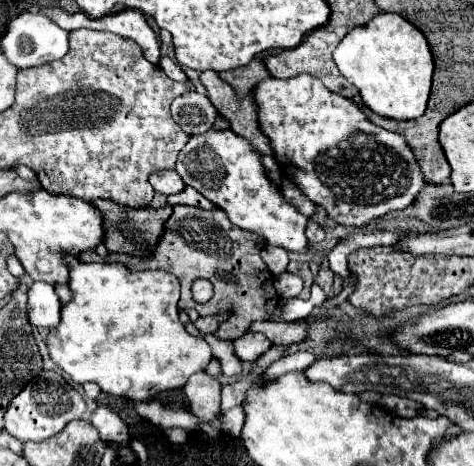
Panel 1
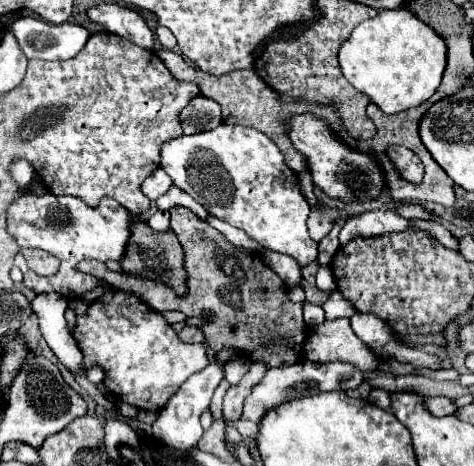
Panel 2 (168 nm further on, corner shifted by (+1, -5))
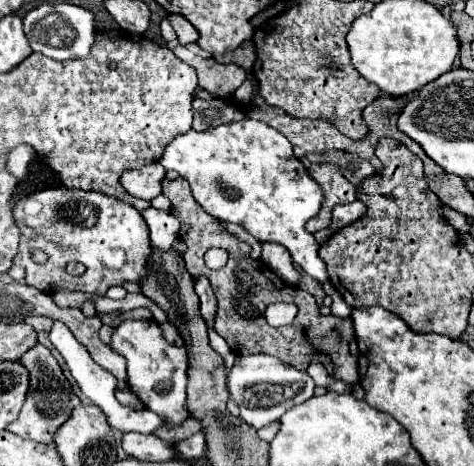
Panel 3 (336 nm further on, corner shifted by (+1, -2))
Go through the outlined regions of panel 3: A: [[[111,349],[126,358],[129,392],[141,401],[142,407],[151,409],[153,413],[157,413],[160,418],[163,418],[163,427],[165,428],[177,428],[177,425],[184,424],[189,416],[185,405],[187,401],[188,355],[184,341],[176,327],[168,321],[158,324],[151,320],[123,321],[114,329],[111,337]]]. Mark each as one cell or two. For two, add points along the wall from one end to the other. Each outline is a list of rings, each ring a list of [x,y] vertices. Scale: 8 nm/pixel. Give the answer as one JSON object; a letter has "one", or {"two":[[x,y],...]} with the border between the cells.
{"A":{"two":[[158,324],[161,335],[167,341],[184,348]]}}

